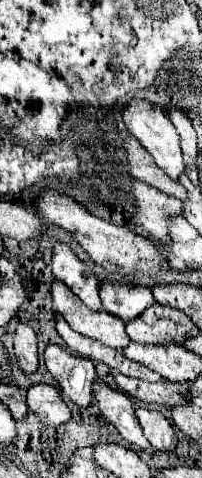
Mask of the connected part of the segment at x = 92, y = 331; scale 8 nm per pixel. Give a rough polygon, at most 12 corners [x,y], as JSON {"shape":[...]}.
{"shape":[[59,280],[53,308],[75,332],[123,350],[129,344],[121,318],[89,310]]}

